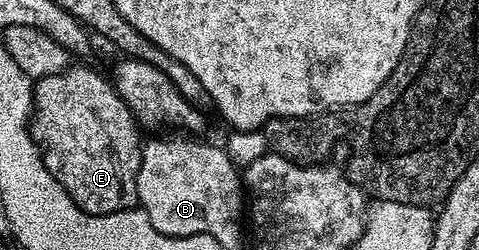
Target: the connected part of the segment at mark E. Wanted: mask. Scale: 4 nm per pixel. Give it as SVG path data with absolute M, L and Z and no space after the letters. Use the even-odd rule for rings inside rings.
M74 66L34 83L33 109L29 123L31 137L39 148L45 168L82 210L90 214L112 214L132 209L139 200L137 172L141 168L143 155L137 119L108 79L106 82L97 71L90 70L87 66Z

